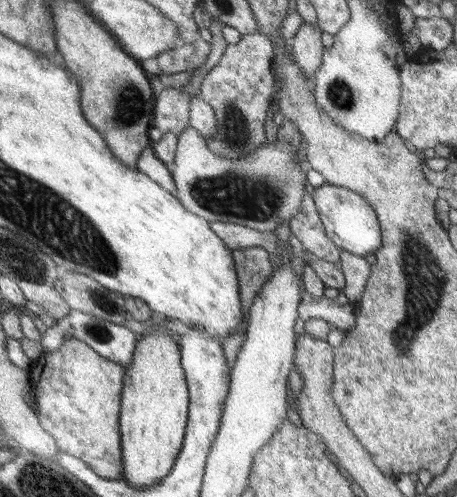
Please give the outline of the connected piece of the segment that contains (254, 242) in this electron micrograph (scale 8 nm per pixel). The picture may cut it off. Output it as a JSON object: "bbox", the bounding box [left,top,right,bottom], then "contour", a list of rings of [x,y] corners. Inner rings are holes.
{"bbox":[210,222,292,260],"contour":[[[210,222],[210,226],[214,234],[221,238],[231,251],[261,246],[271,254],[272,260],[286,256],[286,250],[292,252],[290,243],[287,246],[279,244],[277,236],[271,230],[260,232],[247,226],[228,222]]]}

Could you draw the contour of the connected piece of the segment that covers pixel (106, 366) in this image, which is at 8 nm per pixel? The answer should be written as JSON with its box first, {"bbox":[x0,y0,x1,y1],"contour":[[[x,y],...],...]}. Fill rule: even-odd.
{"bbox":[28,337,125,480],"contour":[[[70,337],[68,340],[62,339],[58,350],[42,353],[28,372],[31,378],[30,385],[36,393],[38,402],[37,416],[46,432],[57,441],[58,450],[81,457],[98,476],[110,480],[123,480],[120,423],[125,368],[118,365],[116,361],[102,357],[85,341]]]}

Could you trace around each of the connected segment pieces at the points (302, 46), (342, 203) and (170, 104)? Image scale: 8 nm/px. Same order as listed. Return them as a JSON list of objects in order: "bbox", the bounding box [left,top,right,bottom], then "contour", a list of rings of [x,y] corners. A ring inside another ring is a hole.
[{"bbox":[291,23,324,80],"contour":[[[303,23],[294,36],[294,43],[291,46],[292,58],[306,76],[311,76],[311,80],[316,78],[317,68],[322,64],[324,54],[322,33],[320,27]]]},{"bbox":[311,183,384,257],"contour":[[[328,183],[311,191],[321,220],[324,222],[325,231],[335,245],[356,256],[365,257],[377,252],[384,237],[381,235],[377,211],[365,197],[350,189]]]},{"bbox":[154,89,194,136],"contour":[[[164,89],[158,95],[154,111],[154,128],[178,136],[189,126],[190,104],[194,95],[182,95],[180,89]]]}]

